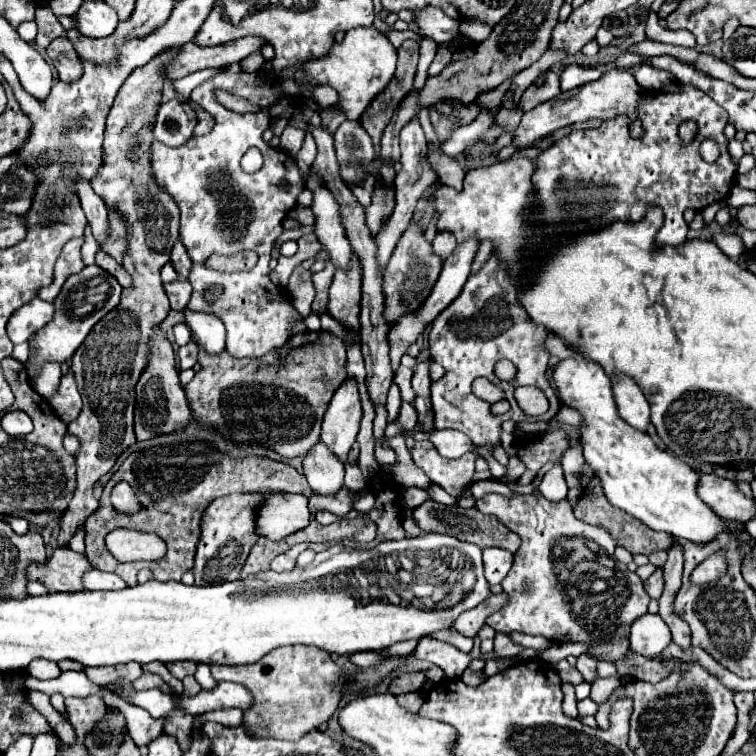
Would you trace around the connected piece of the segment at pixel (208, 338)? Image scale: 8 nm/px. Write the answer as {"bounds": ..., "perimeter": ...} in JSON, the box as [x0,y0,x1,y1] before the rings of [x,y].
{"bounds":[184,310,224,354],"perimeter":[[[184,310],[186,314],[186,324],[196,332],[200,344],[206,348],[210,354],[218,354],[224,350],[224,324],[220,318],[212,314],[200,314],[200,312],[190,312]]]}

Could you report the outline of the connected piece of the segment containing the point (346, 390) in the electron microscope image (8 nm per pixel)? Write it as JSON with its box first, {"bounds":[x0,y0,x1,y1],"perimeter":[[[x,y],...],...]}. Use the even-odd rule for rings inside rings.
{"bounds":[320,380,362,464],"perimeter":[[[346,380],[334,394],[322,422],[320,440],[330,448],[334,456],[338,456],[344,464],[350,452],[350,446],[356,440],[358,424],[362,418],[358,386],[354,380]]]}

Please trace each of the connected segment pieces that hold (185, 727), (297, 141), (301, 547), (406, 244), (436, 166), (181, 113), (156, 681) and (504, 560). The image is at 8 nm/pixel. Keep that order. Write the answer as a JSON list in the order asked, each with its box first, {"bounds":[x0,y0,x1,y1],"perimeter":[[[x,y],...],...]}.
[{"bounds":[164,710,194,752],"perimeter":[[[172,710],[172,712],[166,716],[166,722],[164,722],[164,732],[176,736],[176,738],[178,738],[178,744],[182,746],[184,752],[186,752],[186,750],[190,748],[190,744],[192,744],[192,740],[190,740],[192,722],[194,722],[194,716],[192,716],[192,714],[182,714],[182,710]]]},{"bounds":[280,126,304,156],"perimeter":[[[286,126],[286,130],[282,132],[282,138],[280,138],[280,148],[286,154],[296,156],[298,150],[302,148],[302,142],[304,142],[304,132],[302,130],[296,130],[292,126]]]},{"bounds":[270,544,322,572],"perimeter":[[[296,544],[296,546],[292,546],[288,552],[284,552],[284,554],[276,556],[276,558],[272,560],[270,568],[272,568],[274,572],[292,570],[292,568],[294,568],[294,564],[296,564],[296,558],[298,558],[298,554],[300,554],[300,552],[304,552],[306,548],[312,548],[312,550],[320,552],[320,550],[322,550],[322,544]]]},{"bounds":[382,222,442,328],"perimeter":[[[410,222],[398,246],[394,248],[388,268],[384,272],[384,286],[382,286],[386,294],[384,318],[388,328],[392,328],[404,314],[412,314],[418,310],[418,306],[422,306],[422,300],[428,298],[430,290],[434,288],[434,282],[438,280],[440,270],[442,270],[442,258],[434,254],[432,244],[424,238],[424,228],[420,224]]]},{"bounds":[428,150,464,190],"perimeter":[[[434,150],[428,154],[428,162],[432,166],[432,170],[438,174],[440,182],[454,188],[454,190],[462,190],[462,180],[464,180],[464,170],[462,166],[454,160],[448,158],[444,154],[440,154],[440,150]]]},{"bounds":[154,98,196,146],"perimeter":[[[174,98],[160,106],[154,124],[154,136],[166,146],[182,146],[192,136],[194,126],[196,126],[194,110],[186,102]]]},{"bounds":[134,672,174,694],"perimeter":[[[144,672],[144,674],[134,682],[134,688],[136,688],[136,690],[150,690],[150,688],[158,688],[158,690],[166,690],[166,692],[174,694],[172,688],[170,688],[168,684],[164,684],[164,680],[162,680],[158,674],[150,674],[150,672]]]},{"bounds":[484,548,514,586],"perimeter":[[[486,548],[484,550],[484,572],[490,586],[500,584],[508,570],[512,568],[514,554],[502,550],[502,548]]]}]

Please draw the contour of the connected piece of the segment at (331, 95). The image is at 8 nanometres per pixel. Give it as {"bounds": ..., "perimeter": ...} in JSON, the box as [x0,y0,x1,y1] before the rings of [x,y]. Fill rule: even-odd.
{"bounds":[312,86,338,108],"perimeter":[[[318,86],[318,88],[314,88],[314,90],[312,90],[312,96],[314,96],[314,100],[316,100],[320,106],[324,106],[324,108],[338,102],[338,94],[336,94],[336,90],[330,88],[330,86]]]}

